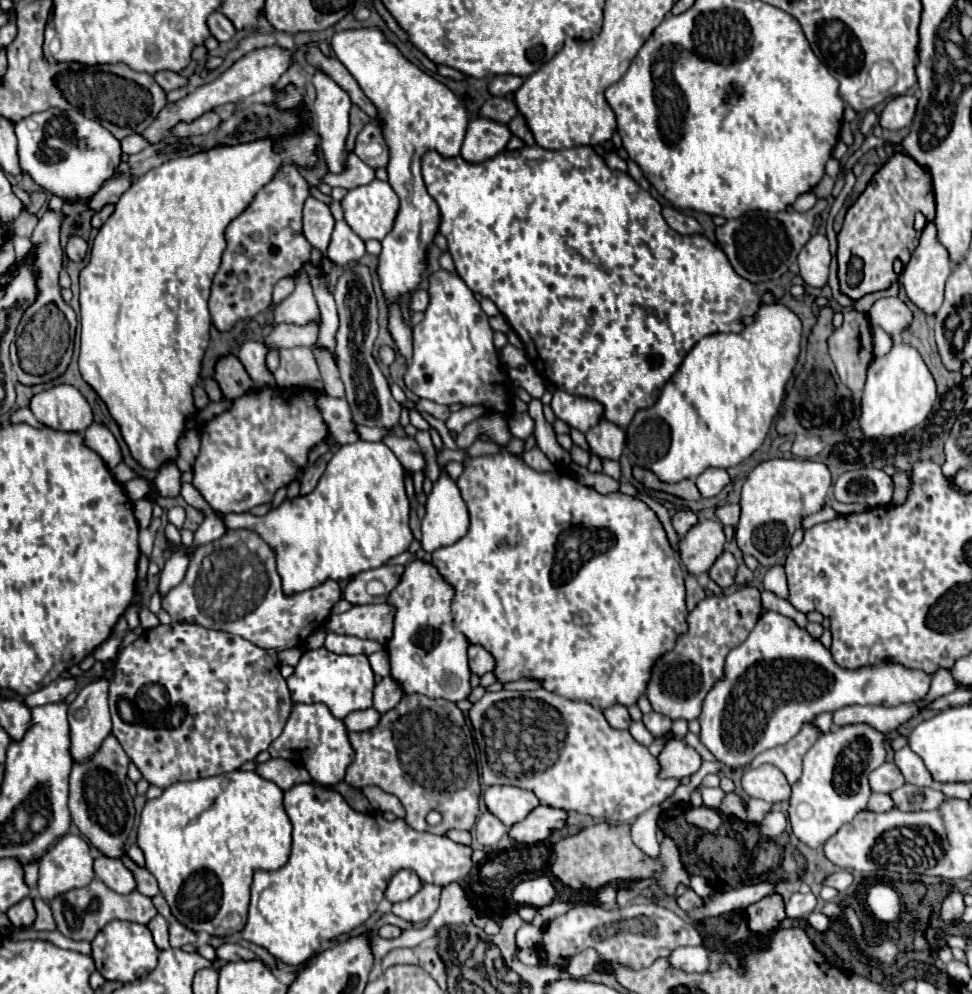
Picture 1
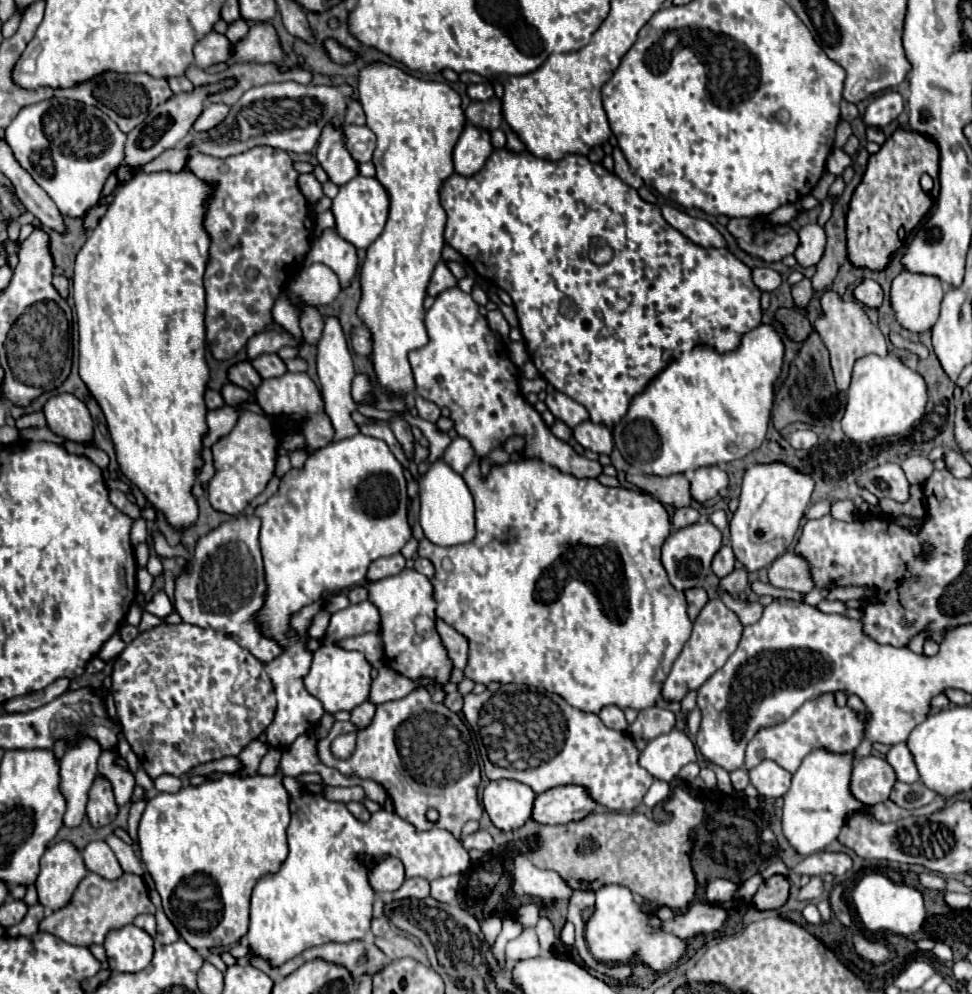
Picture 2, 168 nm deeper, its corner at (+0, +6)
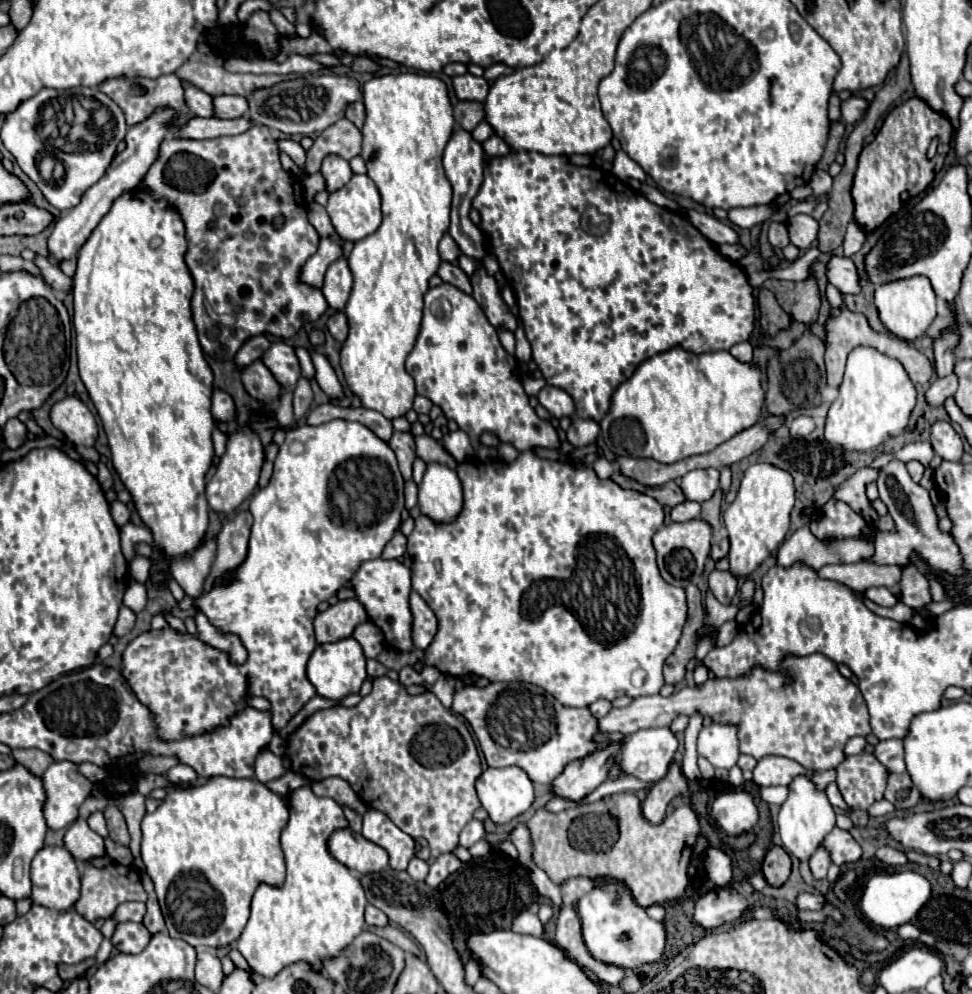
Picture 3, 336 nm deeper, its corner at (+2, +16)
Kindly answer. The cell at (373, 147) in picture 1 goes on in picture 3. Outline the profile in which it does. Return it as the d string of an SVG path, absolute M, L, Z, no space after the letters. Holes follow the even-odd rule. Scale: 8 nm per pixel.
M341 118L337 124L329 126L325 132L321 132L313 144L313 148L307 152L307 172L315 174L319 172L321 160L327 154L337 154L345 160L351 160L361 152L363 136L361 130L347 118Z

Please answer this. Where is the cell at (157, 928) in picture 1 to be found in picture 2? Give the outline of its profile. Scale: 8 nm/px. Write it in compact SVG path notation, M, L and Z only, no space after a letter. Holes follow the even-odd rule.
M141 914L133 920L135 926L139 926L141 930L145 930L149 936L155 936L155 916L151 914Z

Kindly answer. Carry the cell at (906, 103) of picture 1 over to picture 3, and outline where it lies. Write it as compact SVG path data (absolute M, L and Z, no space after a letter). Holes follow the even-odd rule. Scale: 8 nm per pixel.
M851 96L849 100L845 100L845 102L841 104L843 122L855 124L857 120L861 120L861 116L867 112L869 104L871 104L869 100L865 100L865 98L859 98L859 96Z

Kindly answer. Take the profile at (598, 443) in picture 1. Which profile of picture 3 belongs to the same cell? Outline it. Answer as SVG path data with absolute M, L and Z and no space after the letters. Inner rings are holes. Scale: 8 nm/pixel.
M573 418L569 430L567 430L567 440L579 448L579 446L589 446L597 440L599 436L599 424L595 420L581 420L581 418Z

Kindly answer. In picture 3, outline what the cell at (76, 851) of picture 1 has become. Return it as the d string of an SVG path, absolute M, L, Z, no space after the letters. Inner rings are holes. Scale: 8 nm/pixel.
M45 846L37 852L31 866L31 882L33 882L31 900L51 910L69 910L79 898L79 888L81 888L79 868L73 856L69 856L69 850L63 846Z

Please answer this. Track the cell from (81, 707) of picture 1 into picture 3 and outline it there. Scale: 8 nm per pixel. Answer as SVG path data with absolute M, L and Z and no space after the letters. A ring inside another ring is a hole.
M53 762L45 774L45 820L53 830L67 828L79 816L79 806L91 796L93 784L79 772L79 764Z

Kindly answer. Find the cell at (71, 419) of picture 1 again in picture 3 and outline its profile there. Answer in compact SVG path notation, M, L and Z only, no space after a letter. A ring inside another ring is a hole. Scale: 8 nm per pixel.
M65 396L51 406L49 418L57 430L73 444L93 446L97 440L97 422L89 408L77 396Z

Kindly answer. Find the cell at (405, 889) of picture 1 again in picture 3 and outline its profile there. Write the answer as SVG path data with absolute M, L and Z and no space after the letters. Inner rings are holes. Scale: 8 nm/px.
M351 828L333 832L333 836L329 838L329 852L349 870L359 874L381 872L389 866L389 854Z

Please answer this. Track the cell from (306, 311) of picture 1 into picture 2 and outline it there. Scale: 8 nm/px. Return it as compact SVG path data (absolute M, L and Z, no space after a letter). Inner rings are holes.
M305 306L303 316L301 316L301 330L303 330L303 338L307 344L317 346L317 342L321 340L321 334L323 334L323 326L325 326L325 322L319 316L317 308Z

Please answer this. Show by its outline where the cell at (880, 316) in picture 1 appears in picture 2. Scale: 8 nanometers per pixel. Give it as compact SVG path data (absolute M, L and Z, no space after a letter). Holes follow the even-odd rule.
M863 280L859 286L855 286L853 298L869 308L879 308L883 300L883 290L875 280Z

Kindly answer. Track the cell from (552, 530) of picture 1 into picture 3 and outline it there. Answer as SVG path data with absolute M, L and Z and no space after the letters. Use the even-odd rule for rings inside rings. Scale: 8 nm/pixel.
M533 450L521 452L513 462L463 462L457 466L463 484L463 510L459 518L451 524L435 524L427 516L415 520L415 530L407 538L407 550L413 554L413 590L429 604L439 620L439 632L433 644L425 650L425 664L437 666L447 676L475 674L495 680L523 680L545 688L553 694L563 706L589 706L599 698L615 700L617 696L651 696L659 694L663 680L663 662L673 654L687 618L687 602L683 588L667 584L655 562L653 534L663 526L663 506L657 504L651 496L641 492L625 490L613 480L597 478L593 468L575 468L573 464L551 462L539 458Z

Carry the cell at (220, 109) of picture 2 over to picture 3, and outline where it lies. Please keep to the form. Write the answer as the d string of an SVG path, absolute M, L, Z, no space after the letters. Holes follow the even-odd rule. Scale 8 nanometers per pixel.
M215 96L213 112L217 118L239 118L247 110L247 100L243 96Z

